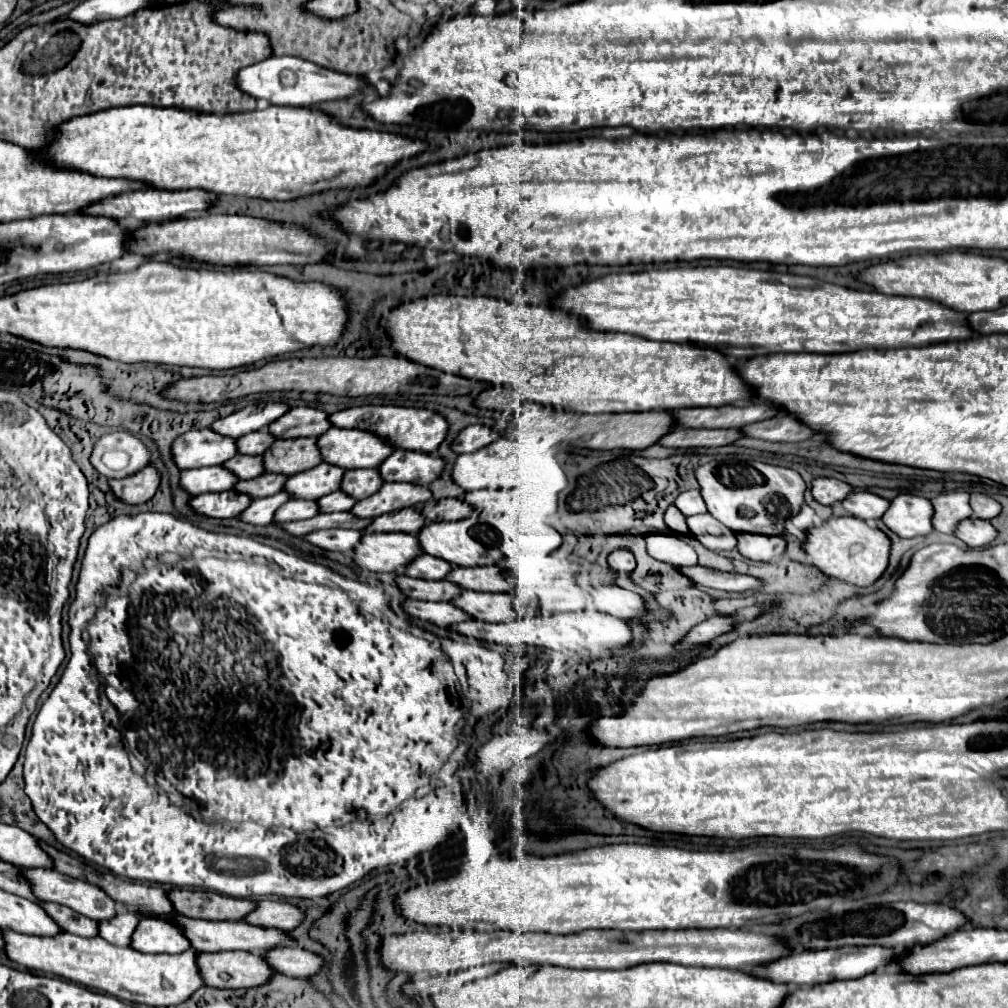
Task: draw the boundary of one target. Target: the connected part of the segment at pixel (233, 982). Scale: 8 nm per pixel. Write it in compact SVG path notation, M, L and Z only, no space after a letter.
M202 952L198 972L212 988L254 988L272 976L264 958L252 952Z

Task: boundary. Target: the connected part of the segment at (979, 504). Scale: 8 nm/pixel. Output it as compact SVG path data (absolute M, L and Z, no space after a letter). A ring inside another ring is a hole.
M970 492L970 506L974 510L974 518L982 518L982 520L990 520L994 516L1000 514L1000 504L984 494L976 494Z

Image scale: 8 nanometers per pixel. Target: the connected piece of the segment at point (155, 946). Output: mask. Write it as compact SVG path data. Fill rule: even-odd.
M142 918L132 934L130 946L148 954L180 954L190 948L190 942L186 942L186 936L176 924L156 918Z

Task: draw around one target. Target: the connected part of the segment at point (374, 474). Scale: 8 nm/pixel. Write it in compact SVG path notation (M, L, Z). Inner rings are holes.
M376 468L370 470L346 470L344 478L340 482L340 490L356 500L362 500L366 496L372 496L378 486L382 486L382 478Z

